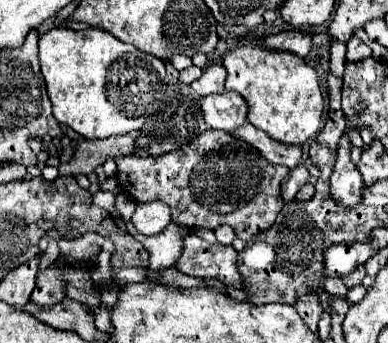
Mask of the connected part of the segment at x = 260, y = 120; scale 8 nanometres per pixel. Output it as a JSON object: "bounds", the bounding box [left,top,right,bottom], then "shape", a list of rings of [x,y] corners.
{"bounds":[222,39,324,145],"shape":[[[242,39],[236,49],[226,51],[222,61],[228,71],[226,89],[238,91],[248,107],[252,107],[252,113],[246,117],[254,127],[266,131],[274,141],[304,145],[318,133],[324,113],[324,99],[316,71],[298,55],[260,49],[260,41],[262,39]]]}

